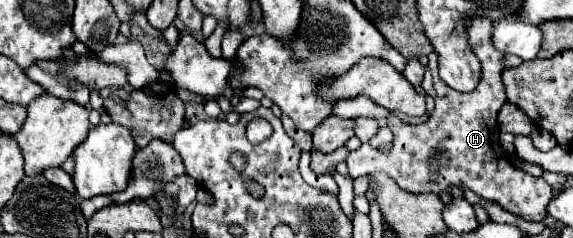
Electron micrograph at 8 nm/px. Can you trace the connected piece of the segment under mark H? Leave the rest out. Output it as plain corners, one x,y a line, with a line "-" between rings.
472,16
466,22
468,44
482,64
482,78
478,86
470,94
452,90
438,78
438,54
428,54
428,68
434,74
436,90
432,114
422,124
388,122
388,128
394,134
392,148
388,152
378,152
370,144
362,144
356,152
350,152
346,164
352,178
384,172
402,190
412,194
438,194
454,184
460,188
470,188
482,200
500,204
506,212
512,212
526,222
544,220
546,206
552,200
552,188
544,182
544,178
530,176
516,168
498,144
498,112
506,102
506,92
502,84
502,54
492,50
490,42
492,28
492,20
482,16

